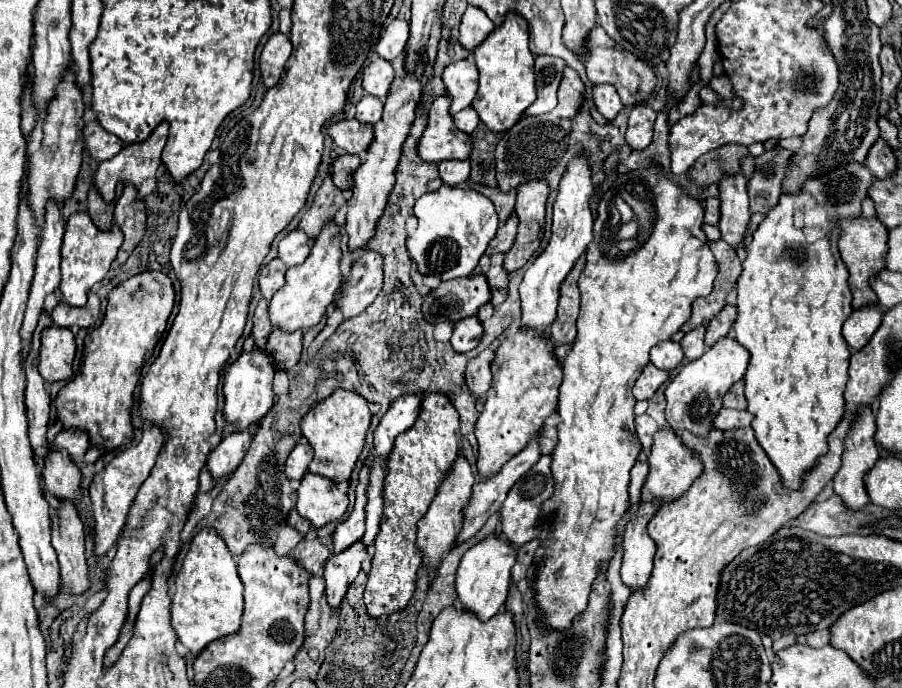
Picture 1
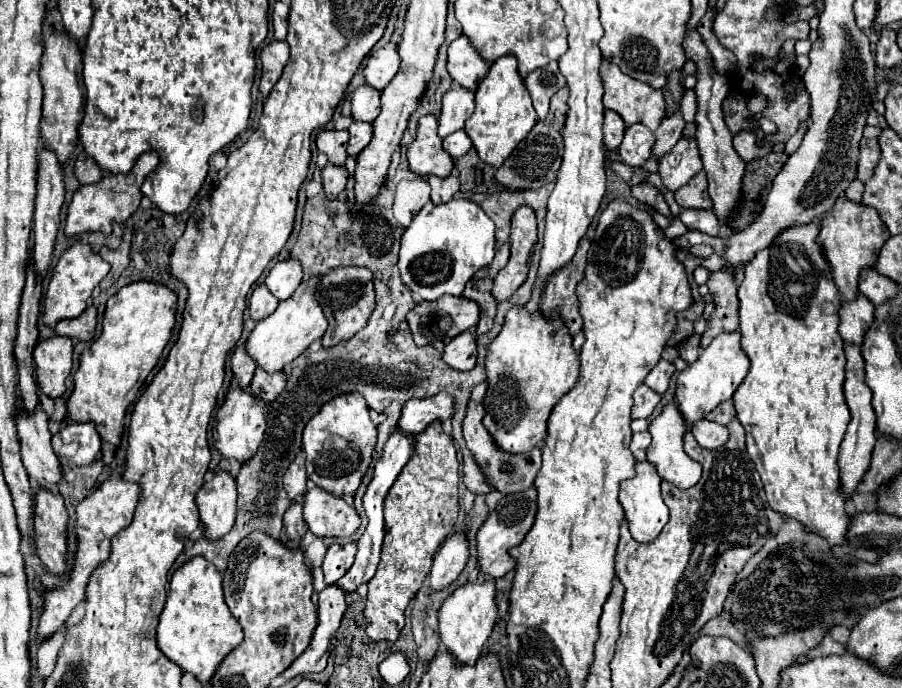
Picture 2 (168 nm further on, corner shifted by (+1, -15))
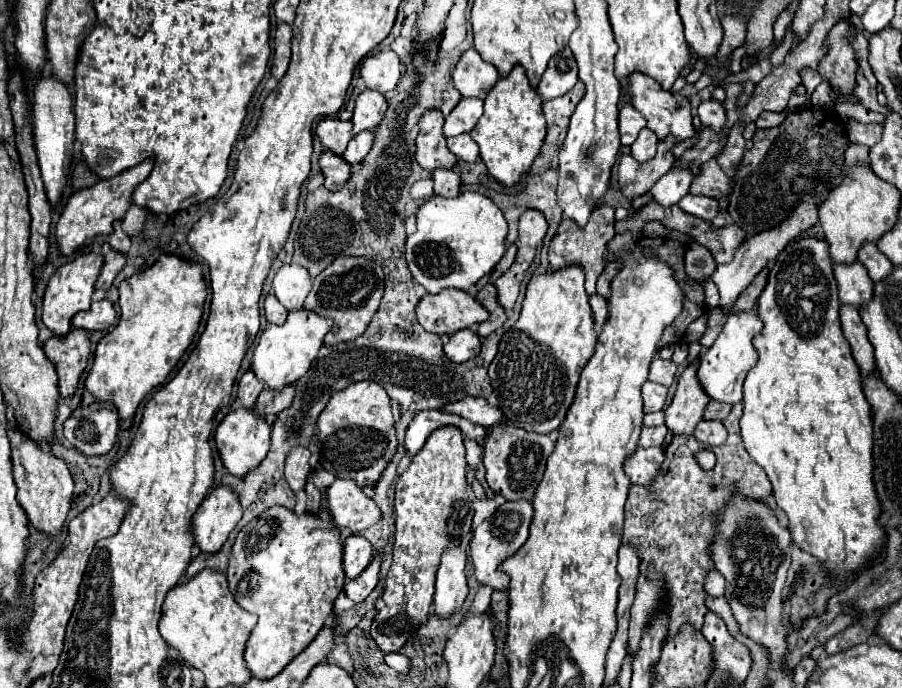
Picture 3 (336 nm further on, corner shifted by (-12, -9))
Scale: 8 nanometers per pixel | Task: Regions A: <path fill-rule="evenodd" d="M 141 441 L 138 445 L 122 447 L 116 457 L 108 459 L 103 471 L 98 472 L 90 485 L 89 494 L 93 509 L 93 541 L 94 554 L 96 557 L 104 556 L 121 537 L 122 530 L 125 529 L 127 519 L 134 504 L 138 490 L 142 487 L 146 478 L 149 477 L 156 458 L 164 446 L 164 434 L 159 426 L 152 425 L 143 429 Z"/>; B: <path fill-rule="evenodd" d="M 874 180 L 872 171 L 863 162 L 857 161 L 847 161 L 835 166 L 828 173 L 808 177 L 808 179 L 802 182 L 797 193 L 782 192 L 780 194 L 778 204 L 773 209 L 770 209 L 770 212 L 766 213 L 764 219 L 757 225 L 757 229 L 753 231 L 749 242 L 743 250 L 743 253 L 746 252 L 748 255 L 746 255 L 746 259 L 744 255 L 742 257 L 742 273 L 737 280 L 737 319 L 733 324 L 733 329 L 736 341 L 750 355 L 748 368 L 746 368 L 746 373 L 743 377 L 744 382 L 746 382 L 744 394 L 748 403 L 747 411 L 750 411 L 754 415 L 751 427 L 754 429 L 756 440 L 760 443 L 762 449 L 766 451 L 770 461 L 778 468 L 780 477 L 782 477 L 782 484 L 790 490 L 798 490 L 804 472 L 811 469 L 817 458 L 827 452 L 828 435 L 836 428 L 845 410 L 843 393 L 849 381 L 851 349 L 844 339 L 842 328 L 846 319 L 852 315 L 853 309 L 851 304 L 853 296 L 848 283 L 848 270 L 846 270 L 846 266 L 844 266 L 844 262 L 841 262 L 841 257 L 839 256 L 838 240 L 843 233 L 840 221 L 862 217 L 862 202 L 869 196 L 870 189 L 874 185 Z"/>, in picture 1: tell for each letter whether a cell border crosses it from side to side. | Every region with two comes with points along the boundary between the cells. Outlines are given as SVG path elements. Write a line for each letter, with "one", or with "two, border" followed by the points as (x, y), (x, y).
A: one
B: one

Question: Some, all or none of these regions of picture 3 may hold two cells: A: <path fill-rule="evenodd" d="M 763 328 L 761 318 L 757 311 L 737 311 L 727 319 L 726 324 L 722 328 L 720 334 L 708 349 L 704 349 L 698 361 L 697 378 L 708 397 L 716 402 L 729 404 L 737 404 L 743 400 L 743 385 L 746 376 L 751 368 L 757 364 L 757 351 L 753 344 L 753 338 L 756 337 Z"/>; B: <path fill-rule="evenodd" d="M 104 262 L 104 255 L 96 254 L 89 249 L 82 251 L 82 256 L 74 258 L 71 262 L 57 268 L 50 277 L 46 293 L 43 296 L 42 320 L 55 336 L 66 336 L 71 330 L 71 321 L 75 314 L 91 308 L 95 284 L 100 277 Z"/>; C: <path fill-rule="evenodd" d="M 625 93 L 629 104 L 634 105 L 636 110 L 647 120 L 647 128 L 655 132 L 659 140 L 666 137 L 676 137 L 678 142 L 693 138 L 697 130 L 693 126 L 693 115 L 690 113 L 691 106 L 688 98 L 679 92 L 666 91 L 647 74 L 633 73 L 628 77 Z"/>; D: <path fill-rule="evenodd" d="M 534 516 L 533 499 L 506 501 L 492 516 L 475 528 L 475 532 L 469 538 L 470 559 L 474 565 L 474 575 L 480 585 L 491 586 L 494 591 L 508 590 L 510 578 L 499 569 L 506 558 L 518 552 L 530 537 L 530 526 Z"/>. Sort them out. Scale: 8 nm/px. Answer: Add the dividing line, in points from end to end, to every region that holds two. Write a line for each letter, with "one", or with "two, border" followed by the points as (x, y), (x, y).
A: one
B: one
C: one
D: one

